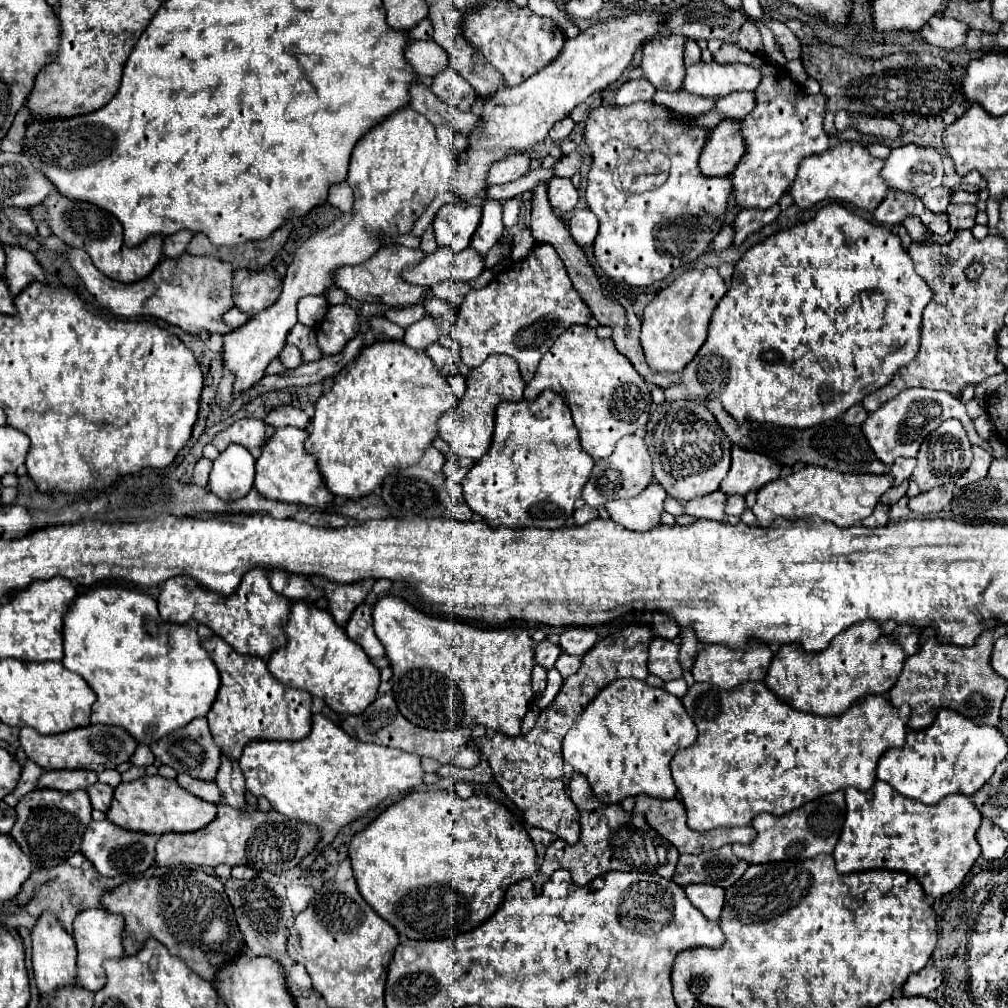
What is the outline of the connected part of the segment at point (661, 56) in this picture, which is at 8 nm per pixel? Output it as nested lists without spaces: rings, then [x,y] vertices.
[[[669,33],[645,45],[641,69],[645,79],[649,79],[657,89],[663,91],[681,89],[681,83],[685,79],[685,65],[683,65],[685,43],[687,37]]]

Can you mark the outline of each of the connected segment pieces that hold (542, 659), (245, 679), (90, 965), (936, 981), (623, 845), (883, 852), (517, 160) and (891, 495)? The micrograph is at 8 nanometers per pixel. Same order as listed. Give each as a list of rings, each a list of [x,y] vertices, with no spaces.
[[[543,639],[543,641],[535,647],[535,661],[537,661],[539,665],[543,665],[545,669],[551,669],[551,667],[555,665],[559,653],[561,653],[561,647],[559,647],[559,645],[551,643],[549,639]]]
[[[217,635],[201,641],[201,645],[213,659],[221,677],[219,693],[207,713],[207,721],[223,755],[229,759],[239,759],[243,747],[251,739],[303,739],[309,735],[311,695],[307,691],[277,681],[261,657],[235,653],[233,647]]]
[[[95,907],[95,909],[85,909],[81,911],[81,915],[75,917],[73,921],[73,939],[77,943],[77,983],[89,991],[99,991],[107,977],[103,971],[103,961],[107,959],[121,959],[123,953],[123,919],[121,915],[113,915],[109,911],[105,911],[103,907]]]
[[[931,963],[925,969],[909,975],[909,979],[903,985],[903,993],[907,997],[913,997],[913,995],[929,995],[931,991],[935,991],[943,983],[943,979],[945,979],[943,971]]]
[[[581,773],[571,777],[569,797],[581,815],[581,839],[575,845],[567,845],[561,839],[553,841],[539,869],[543,875],[553,875],[557,869],[567,869],[577,885],[585,885],[607,871],[643,871],[657,873],[665,879],[673,877],[673,865],[677,865],[679,853],[665,837],[649,827],[643,815],[627,813],[621,805],[601,803]]]
[[[877,781],[869,791],[847,787],[845,801],[845,827],[833,851],[839,873],[867,869],[905,871],[915,875],[927,895],[941,897],[951,893],[965,879],[975,859],[981,855],[975,833],[983,817],[971,797],[947,795],[941,803],[929,807],[915,799],[905,799],[887,783]]]
[[[509,155],[507,159],[501,159],[491,165],[489,175],[487,175],[487,187],[499,185],[499,183],[509,183],[527,173],[531,159],[529,155]]]
[[[903,481],[903,483],[897,485],[897,487],[891,487],[891,489],[885,491],[885,495],[881,497],[881,503],[885,503],[885,505],[893,505],[893,503],[897,503],[897,501],[907,493],[907,487],[909,487],[907,481]]]

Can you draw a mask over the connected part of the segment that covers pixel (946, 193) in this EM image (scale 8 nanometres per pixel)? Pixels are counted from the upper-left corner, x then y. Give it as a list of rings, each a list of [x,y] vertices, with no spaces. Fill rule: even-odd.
[[[935,187],[933,191],[923,195],[923,203],[927,209],[931,209],[933,213],[943,213],[947,209],[947,205],[951,203],[951,189],[949,187]]]

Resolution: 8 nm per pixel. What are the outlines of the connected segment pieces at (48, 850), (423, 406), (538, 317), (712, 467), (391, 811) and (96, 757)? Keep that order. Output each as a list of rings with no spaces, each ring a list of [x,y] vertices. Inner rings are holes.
[[[35,789],[21,797],[15,807],[17,821],[11,829],[11,837],[19,843],[23,853],[35,867],[57,867],[79,851],[83,833],[91,821],[91,803],[85,789],[71,793],[59,793],[55,789]]]
[[[375,341],[367,345],[345,371],[339,371],[333,379],[333,387],[317,399],[313,431],[305,441],[305,449],[317,457],[321,475],[331,493],[337,497],[361,499],[373,493],[391,471],[411,467],[421,459],[423,451],[437,437],[439,417],[455,403],[457,399],[447,379],[437,371],[425,351],[411,349],[403,341]]]
[[[537,243],[523,261],[515,261],[507,269],[501,269],[487,287],[473,289],[465,295],[457,309],[451,337],[459,341],[461,363],[473,369],[479,367],[489,353],[505,353],[519,363],[521,377],[527,383],[553,341],[571,325],[587,325],[589,319],[591,311],[573,289],[557,251],[551,245]],[[553,325],[555,339],[547,331],[547,327]]]
[[[673,401],[653,407],[645,445],[653,459],[653,473],[663,489],[679,499],[691,501],[719,489],[731,465],[731,441],[719,427],[713,413],[697,401]]]
[[[413,791],[413,793],[405,795],[401,801],[389,805],[373,823],[369,823],[363,831],[353,835],[351,845],[349,845],[349,859],[353,863],[353,875],[357,879],[357,887],[363,895],[363,899],[387,923],[391,923],[397,929],[397,933],[407,935],[409,939],[447,939],[447,937],[457,937],[469,929],[475,929],[477,925],[481,925],[485,919],[489,919],[499,909],[509,885],[513,885],[521,879],[531,879],[537,873],[535,847],[533,847],[533,841],[529,839],[529,833],[519,817],[515,817],[507,807],[491,801],[489,797],[473,795],[469,799],[461,799],[453,791]]]
[[[87,725],[67,733],[57,733],[57,735],[41,735],[31,727],[23,727],[19,741],[27,757],[47,771],[51,769],[91,769],[91,771],[117,769],[117,765],[131,759],[131,755],[139,745],[125,729],[115,725]]]

